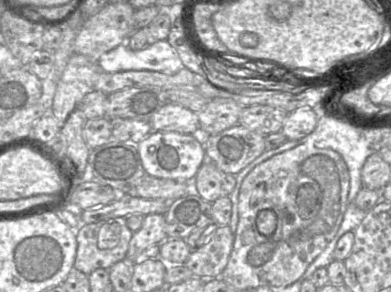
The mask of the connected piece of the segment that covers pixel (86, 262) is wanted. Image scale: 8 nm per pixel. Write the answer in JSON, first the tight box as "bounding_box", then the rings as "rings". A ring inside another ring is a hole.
{"bounding_box":[74,217,133,275],"rings":[[[115,217],[92,224],[80,225],[76,231],[77,250],[74,261],[74,268],[89,275],[96,269],[109,269],[113,264],[126,259],[129,242],[133,232],[126,223],[126,217]]]}

